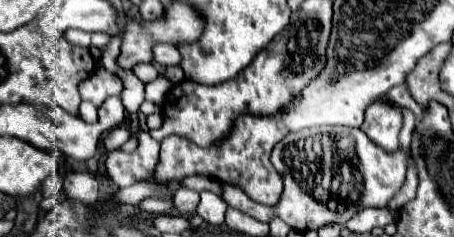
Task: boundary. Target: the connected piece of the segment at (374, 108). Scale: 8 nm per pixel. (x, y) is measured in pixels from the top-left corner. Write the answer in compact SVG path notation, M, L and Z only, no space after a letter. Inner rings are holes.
M386 99L374 101L370 109L366 109L366 117L362 123L362 131L382 149L396 151L398 149L398 133L402 129L402 113L400 107Z

